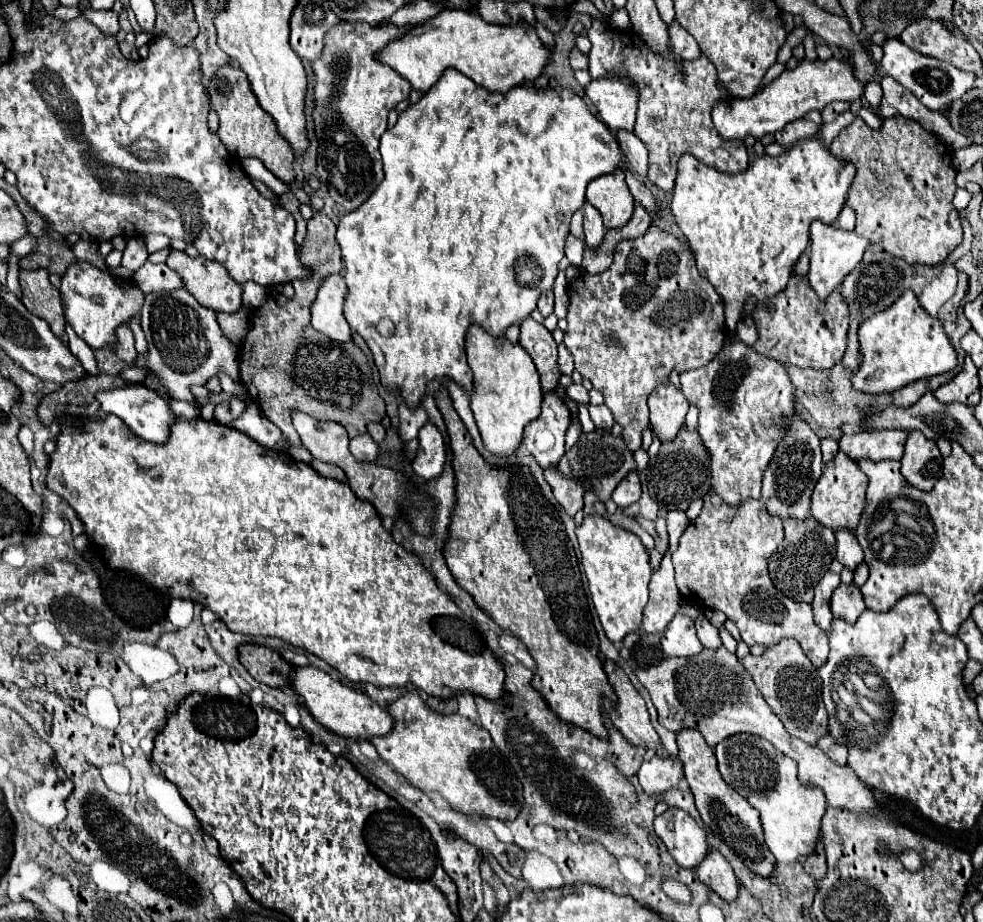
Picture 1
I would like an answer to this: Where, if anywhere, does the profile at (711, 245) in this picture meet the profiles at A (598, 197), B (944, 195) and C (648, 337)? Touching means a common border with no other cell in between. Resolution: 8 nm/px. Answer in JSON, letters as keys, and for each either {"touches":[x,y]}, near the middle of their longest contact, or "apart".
{"A":"apart","B":{"touches":[851,164]},"C":{"touches":[710,283]}}

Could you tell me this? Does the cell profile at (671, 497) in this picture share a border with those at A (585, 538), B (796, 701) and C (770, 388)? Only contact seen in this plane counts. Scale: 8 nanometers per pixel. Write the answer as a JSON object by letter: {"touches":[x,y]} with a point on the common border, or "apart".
{"A":"apart","B":"apart","C":{"touches":[707,456]}}

